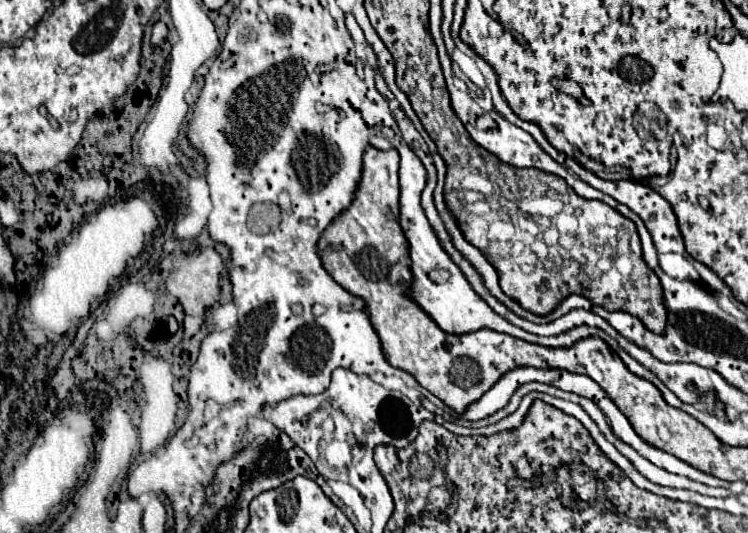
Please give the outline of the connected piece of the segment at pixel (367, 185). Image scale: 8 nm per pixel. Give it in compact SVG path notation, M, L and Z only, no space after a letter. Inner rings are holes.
M368 147L364 153L364 175L352 205L336 217L330 227L324 231L320 239L320 257L326 271L352 295L358 295L366 301L370 319L374 329L384 343L384 353L394 367L408 371L422 387L426 387L432 395L452 407L456 413L464 413L470 403L478 401L504 373L518 367L536 367L536 369L568 369L568 349L550 349L542 345L534 345L522 339L516 339L506 333L480 329L466 335L452 335L442 331L432 317L412 299L410 283L412 283L412 259L410 259L410 243L400 227L400 155L396 149L380 151L376 147Z

